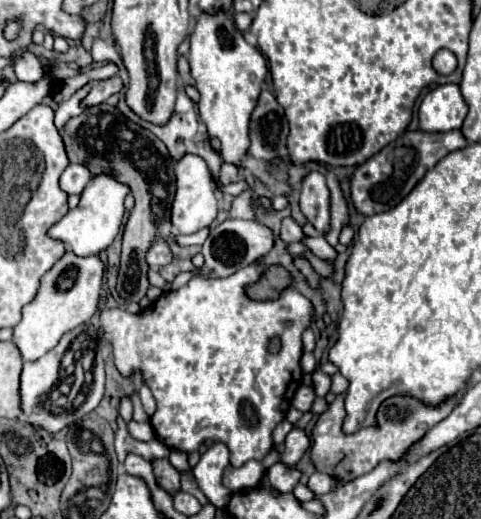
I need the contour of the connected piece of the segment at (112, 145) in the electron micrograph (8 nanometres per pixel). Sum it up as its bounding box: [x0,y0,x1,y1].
[62,103,176,303]

